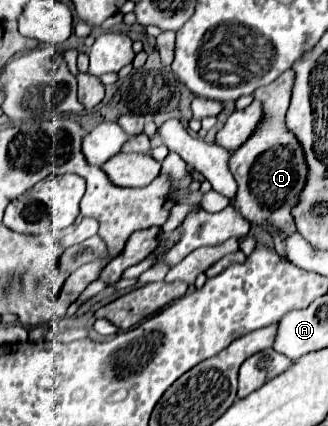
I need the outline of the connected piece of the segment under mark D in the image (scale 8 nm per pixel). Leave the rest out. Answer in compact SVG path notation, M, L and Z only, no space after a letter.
M289 68L271 84L257 88L253 92L253 98L263 104L261 124L257 124L255 134L251 134L245 144L241 144L235 152L231 152L229 158L229 168L237 182L237 192L229 200L229 204L251 226L259 226L263 230L275 228L281 238L287 238L297 232L291 212L299 202L303 184L307 182L307 160L303 156L303 146L285 124L293 82L295 82L295 70Z

